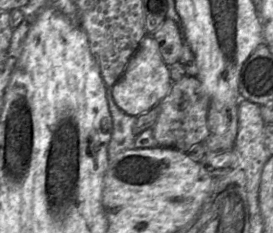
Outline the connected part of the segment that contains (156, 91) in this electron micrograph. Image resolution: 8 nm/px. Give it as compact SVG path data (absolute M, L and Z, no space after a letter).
M146 35L138 49L129 60L120 79L113 85L112 94L115 103L125 113L139 116L157 106L170 90L169 66L163 61L157 42Z

